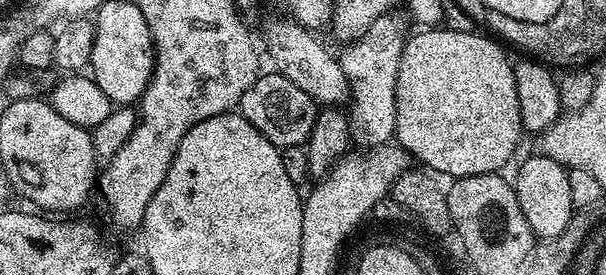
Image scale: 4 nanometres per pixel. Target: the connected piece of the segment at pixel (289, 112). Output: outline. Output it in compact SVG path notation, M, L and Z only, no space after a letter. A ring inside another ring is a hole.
M278 71L269 72L260 75L258 80L248 87L241 101L240 115L252 122L252 126L256 126L256 130L260 130L260 134L264 134L264 138L268 138L268 142L275 144L279 150L305 145L318 117L319 105Z

